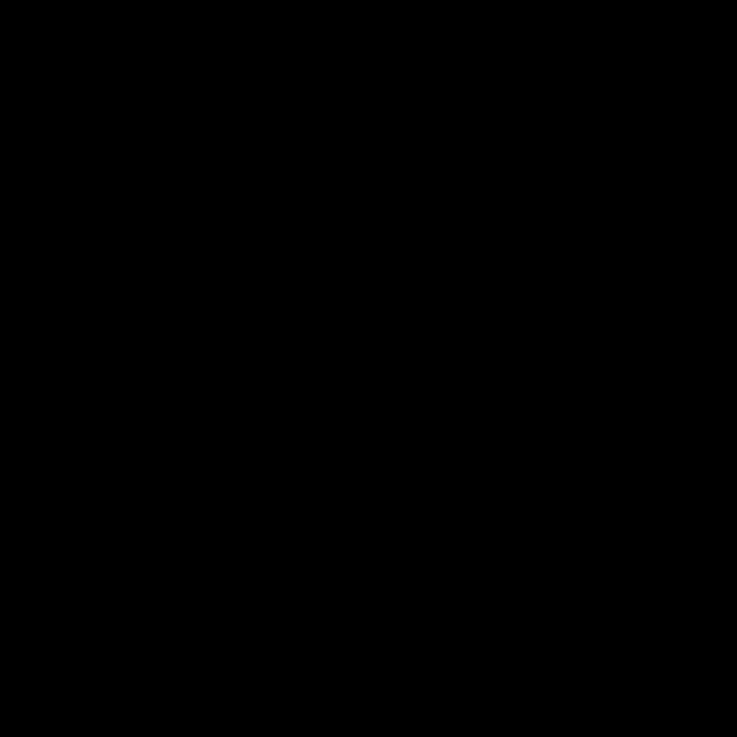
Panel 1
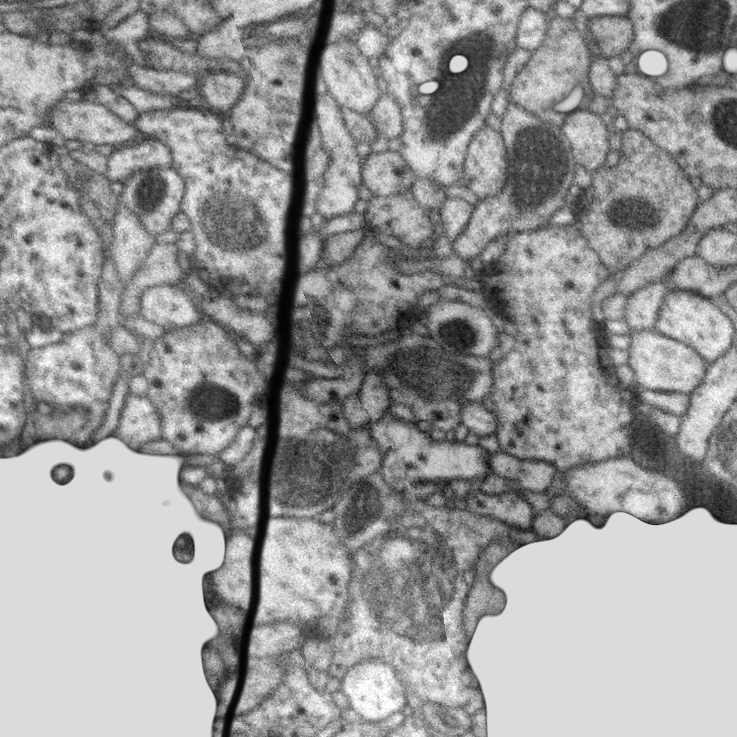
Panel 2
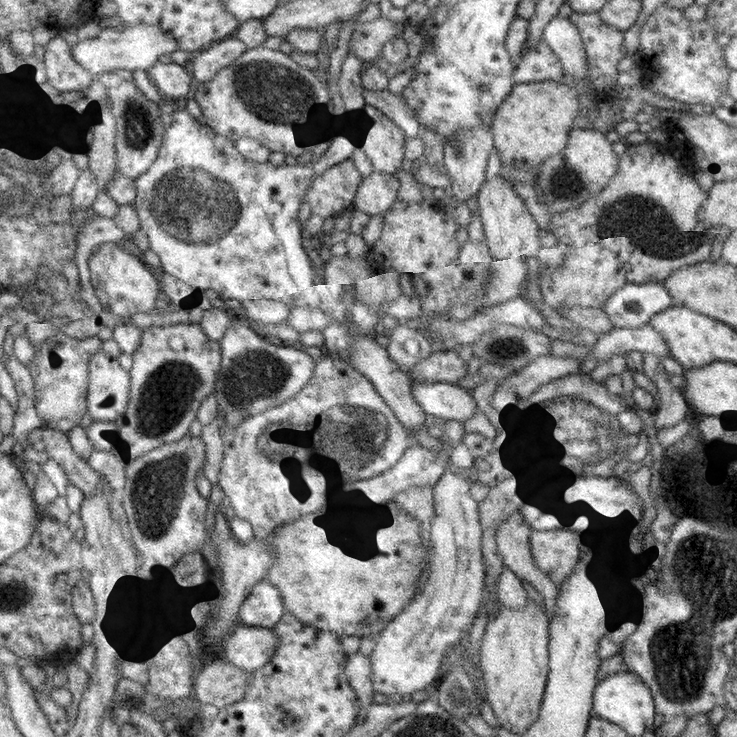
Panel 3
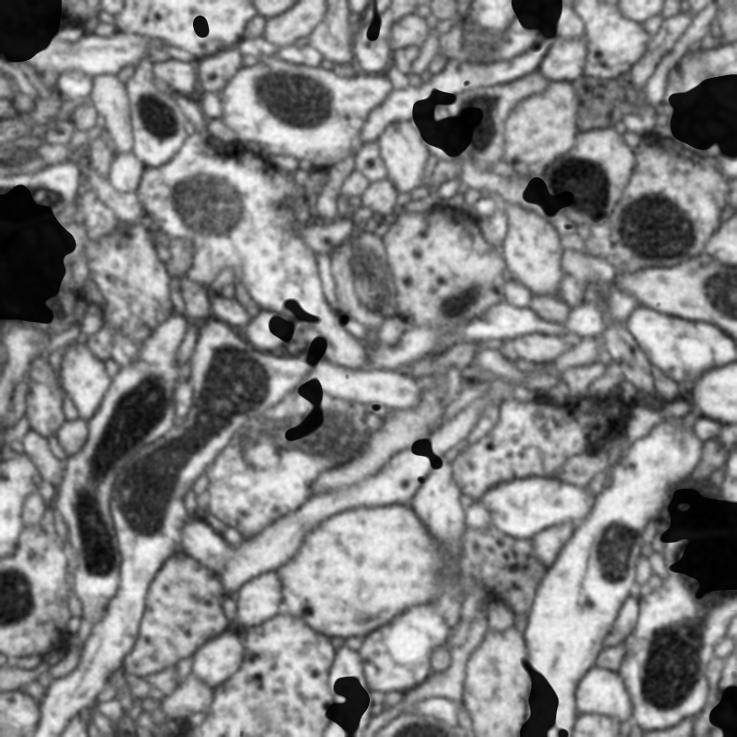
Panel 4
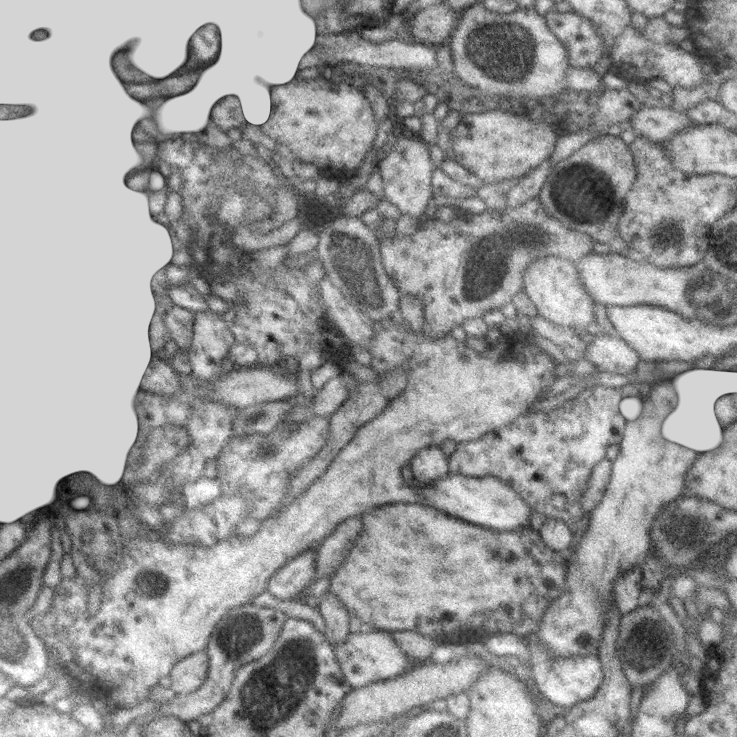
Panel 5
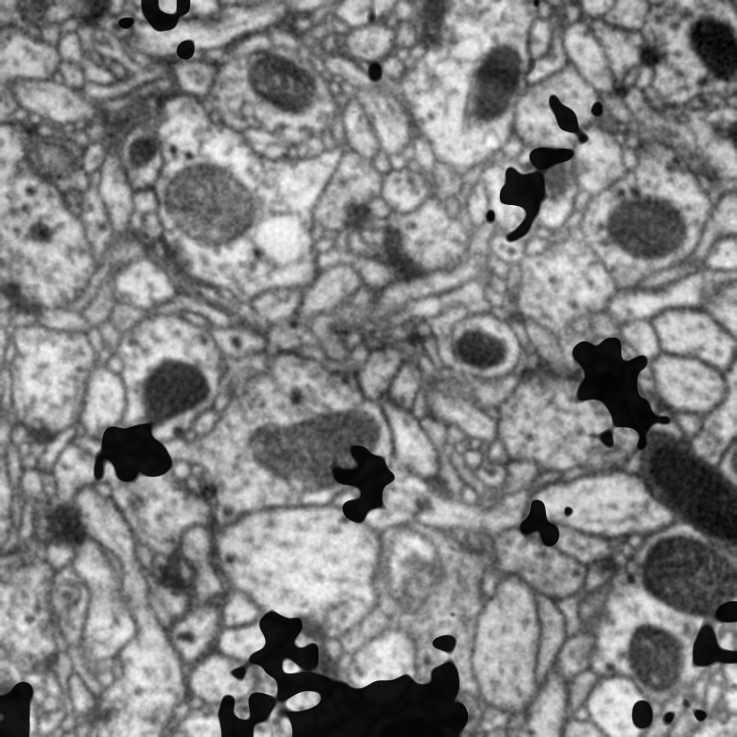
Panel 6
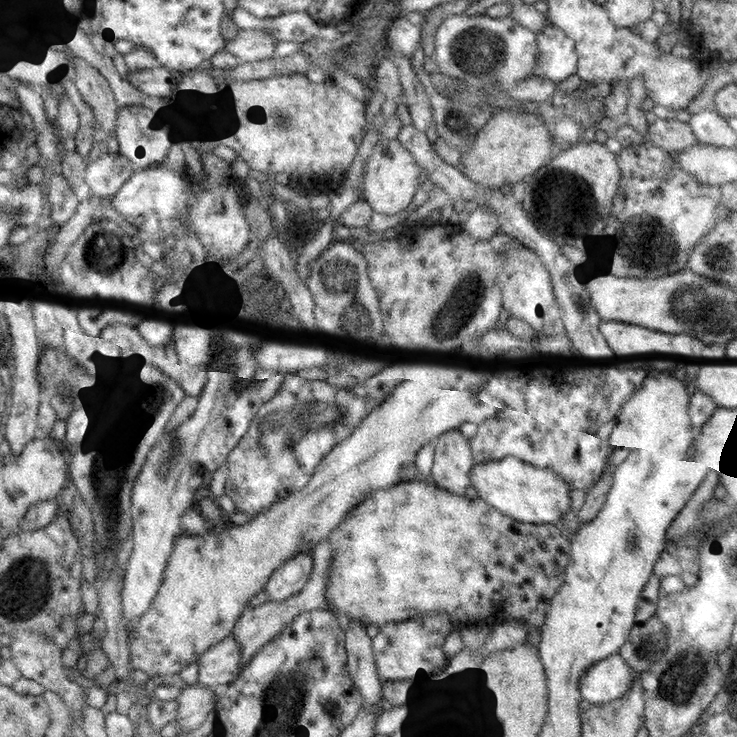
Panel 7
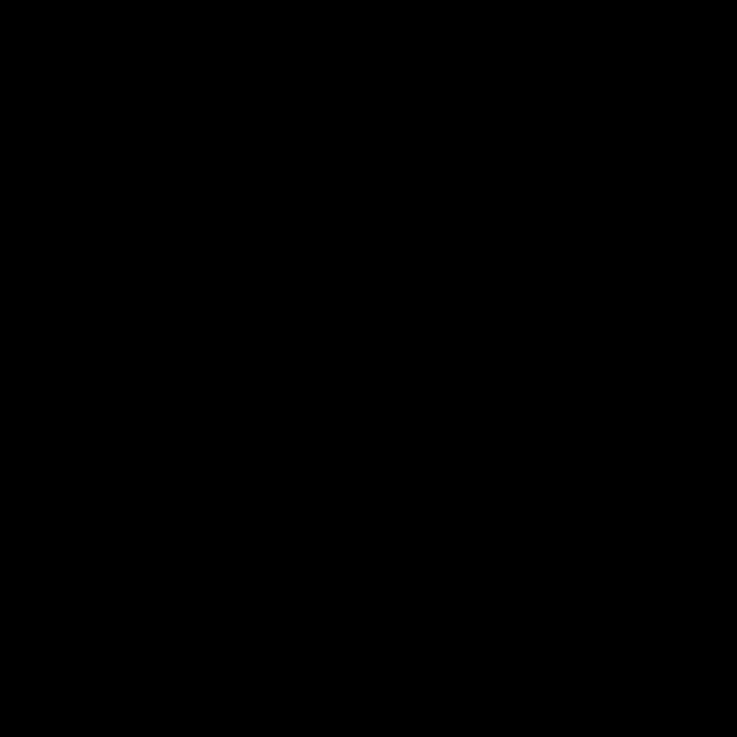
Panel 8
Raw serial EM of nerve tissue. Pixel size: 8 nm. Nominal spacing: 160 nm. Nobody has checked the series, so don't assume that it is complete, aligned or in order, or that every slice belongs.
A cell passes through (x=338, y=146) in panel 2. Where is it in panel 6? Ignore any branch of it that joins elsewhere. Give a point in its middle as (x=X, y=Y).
(x=359, y=136)

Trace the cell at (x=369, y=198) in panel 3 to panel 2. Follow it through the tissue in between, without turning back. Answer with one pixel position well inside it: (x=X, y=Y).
(x=385, y=174)

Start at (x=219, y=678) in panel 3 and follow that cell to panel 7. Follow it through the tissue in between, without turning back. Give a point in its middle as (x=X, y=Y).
(x=194, y=703)

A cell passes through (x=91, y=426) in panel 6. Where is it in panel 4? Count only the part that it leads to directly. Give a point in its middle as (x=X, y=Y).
(x=83, y=375)

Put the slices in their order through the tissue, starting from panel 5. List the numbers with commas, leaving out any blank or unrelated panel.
5, 7, 4, 3, 6, 2

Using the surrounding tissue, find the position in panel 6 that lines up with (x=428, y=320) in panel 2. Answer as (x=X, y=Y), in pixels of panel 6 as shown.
(x=447, y=336)

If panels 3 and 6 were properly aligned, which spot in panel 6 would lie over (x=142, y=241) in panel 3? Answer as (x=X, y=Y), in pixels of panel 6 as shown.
(x=156, y=240)

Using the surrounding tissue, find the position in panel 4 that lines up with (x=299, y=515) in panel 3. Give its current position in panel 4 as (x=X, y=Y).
(x=285, y=516)

